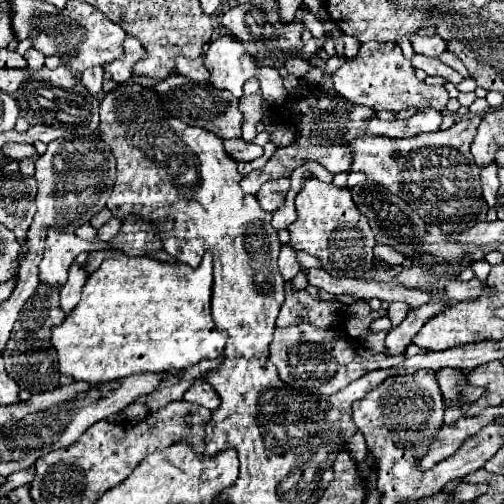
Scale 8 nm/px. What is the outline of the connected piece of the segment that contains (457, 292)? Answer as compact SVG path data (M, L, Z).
M473 279L473 281L451 281L447 285L447 299L451 301L465 301L465 299L473 299L473 297L479 297L481 295L481 289L485 287L485 281L479 281L479 279Z

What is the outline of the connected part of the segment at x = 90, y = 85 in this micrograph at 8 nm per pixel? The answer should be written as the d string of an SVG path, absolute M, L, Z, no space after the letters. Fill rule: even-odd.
M93 67L93 69L87 69L83 75L81 75L81 83L87 87L89 93L101 93L103 91L103 69L101 67Z

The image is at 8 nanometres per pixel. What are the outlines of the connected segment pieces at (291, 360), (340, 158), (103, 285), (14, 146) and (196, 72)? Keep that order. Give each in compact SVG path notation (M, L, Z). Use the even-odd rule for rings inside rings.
M311 323L275 329L269 351L269 359L279 369L281 379L293 389L309 395L333 395L351 381L361 379L369 371L393 367L403 361L403 357L387 357L385 353L373 353L349 335L339 337L335 329L319 329Z
M287 75L283 79L285 89L287 89L287 101L283 105L271 107L271 117L289 123L289 119L295 119L295 141L287 147L277 147L273 157L267 161L265 167L251 171L241 179L241 189L249 195L257 195L261 185L271 179L281 179L281 177L291 177L291 173L305 165L307 161L317 161L321 163L327 171L341 173L341 171L351 171L353 165L353 155L347 149L347 145L357 139L357 137L367 137L367 135L385 135L385 137L415 137L419 133L431 133L439 131L441 125L441 113L435 109L421 109L413 117L405 121L381 121L375 111L363 105L345 105L345 101L333 101L331 97L337 95L335 91L323 91L323 89L297 89L299 79L295 75Z
M205 253L197 269L185 263L167 263L153 257L115 257L105 259L101 267L89 275L81 301L65 321L53 329L51 343L59 355L59 369L75 381L99 383L115 381L133 373L181 371L201 359L221 357L227 343L227 333L215 329L211 319L211 287L213 261Z
M5 143L1 147L1 153L9 159L15 159L15 161L23 161L25 157L37 157L35 147L27 145L27 143Z
M177 57L173 75L183 75L183 77L193 79L193 81L207 81L209 79L209 71L203 65L203 57L197 57L197 59Z

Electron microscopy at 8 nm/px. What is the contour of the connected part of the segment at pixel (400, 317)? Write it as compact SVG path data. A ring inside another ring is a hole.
M403 302L390 303L387 309L387 317L390 319L392 326L399 325L407 316L410 306Z

